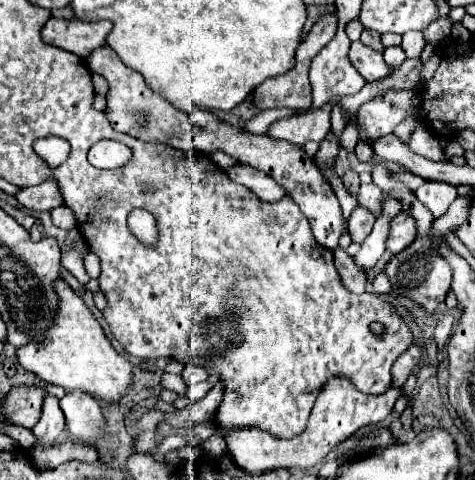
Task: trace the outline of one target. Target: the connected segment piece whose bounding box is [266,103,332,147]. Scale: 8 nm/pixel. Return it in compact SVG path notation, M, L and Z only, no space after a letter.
M326 103L322 109L308 111L306 115L274 121L266 135L272 139L288 141L296 147L304 147L308 141L320 143L330 129L330 109L332 105Z

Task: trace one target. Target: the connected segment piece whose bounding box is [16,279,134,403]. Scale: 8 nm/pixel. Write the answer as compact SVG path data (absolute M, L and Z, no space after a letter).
M56 281L56 293L60 295L60 315L52 323L52 331L48 331L44 343L32 343L16 351L20 365L36 373L42 381L62 387L66 393L84 391L106 403L118 403L132 389L134 365L112 347L84 299L66 281Z

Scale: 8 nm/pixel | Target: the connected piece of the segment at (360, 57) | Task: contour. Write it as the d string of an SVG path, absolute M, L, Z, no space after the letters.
M362 41L352 43L348 57L350 57L350 63L358 69L358 73L366 81L380 81L392 73L392 69L384 63L382 53L376 53L374 49L366 47Z

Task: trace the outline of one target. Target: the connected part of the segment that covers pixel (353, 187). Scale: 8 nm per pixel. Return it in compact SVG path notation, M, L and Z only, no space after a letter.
M348 171L348 173L342 177L342 181L344 181L346 191L350 191L350 195L352 195L352 197L358 197L358 189L360 189L360 179L358 179L358 173Z

